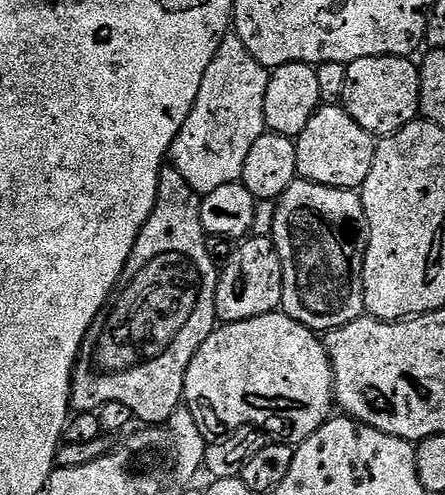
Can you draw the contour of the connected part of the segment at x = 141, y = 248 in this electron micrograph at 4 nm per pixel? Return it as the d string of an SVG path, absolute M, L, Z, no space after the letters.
M164 165L163 171L159 174L157 180L157 200L153 204L153 212L149 212L149 220L141 228L137 236L137 244L133 244L133 252L125 264L125 268L119 277L119 283L115 290L107 298L107 303L101 308L101 312L93 320L89 332L79 349L79 355L75 361L75 367L71 373L71 410L75 412L98 412L102 406L110 402L120 402L125 404L125 408L131 410L136 419L139 418L143 424L167 424L170 417L173 416L176 409L183 402L183 389L185 388L185 376L189 372L189 364L193 356L205 344L205 340L217 328L217 319L215 317L215 289L219 283L219 270L216 262L209 256L207 251L207 239L209 237L201 224L201 208L199 207L201 198L195 193L189 184L185 184L185 176L177 172L173 165Z

